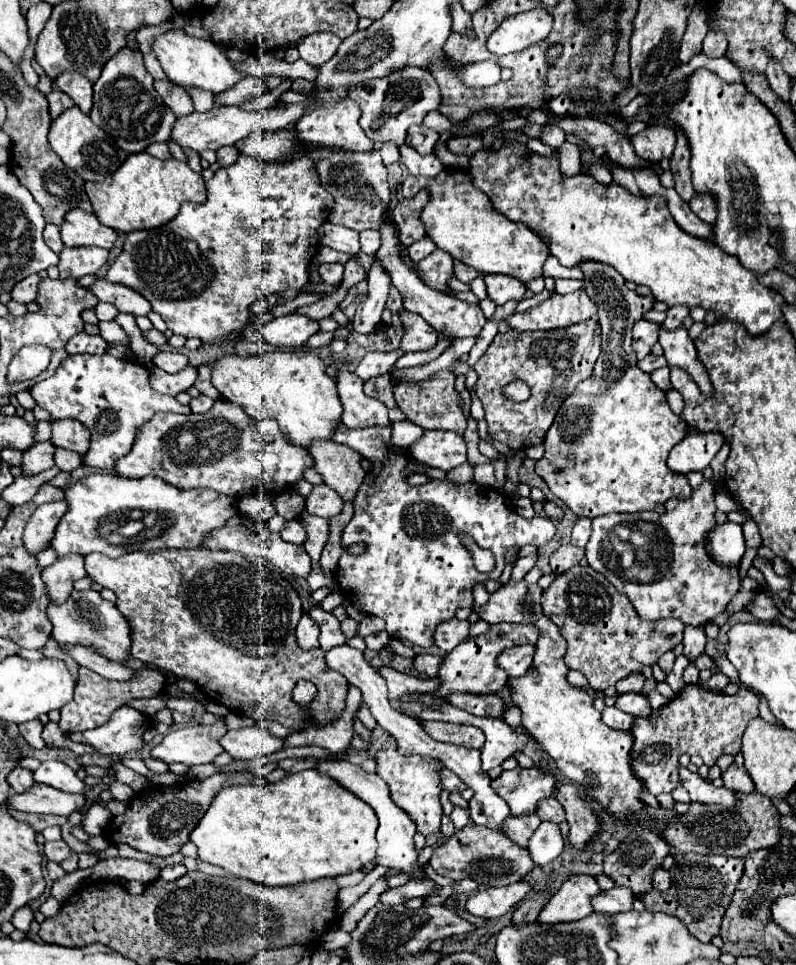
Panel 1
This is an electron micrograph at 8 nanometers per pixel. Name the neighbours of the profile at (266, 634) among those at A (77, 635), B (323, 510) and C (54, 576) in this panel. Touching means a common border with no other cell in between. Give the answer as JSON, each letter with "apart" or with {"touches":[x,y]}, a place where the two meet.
{"A":{"touches":[129,625]},"B":"apart","C":{"touches":[84,566]}}

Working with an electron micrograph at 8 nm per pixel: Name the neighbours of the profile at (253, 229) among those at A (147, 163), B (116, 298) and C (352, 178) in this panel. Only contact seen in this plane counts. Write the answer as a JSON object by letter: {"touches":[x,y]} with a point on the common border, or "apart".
{"A":{"touches":[177,214]},"B":{"touches":[132,288]},"C":{"touches":[320,183]}}

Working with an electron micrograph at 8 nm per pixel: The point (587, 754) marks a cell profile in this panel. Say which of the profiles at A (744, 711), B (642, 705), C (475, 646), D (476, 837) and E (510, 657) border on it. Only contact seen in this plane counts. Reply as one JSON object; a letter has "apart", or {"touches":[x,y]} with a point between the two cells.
{"A":{"touches":[630,761]},"B":"apart","C":{"touches":[539,633]},"D":"apart","E":{"touches":[534,654]}}

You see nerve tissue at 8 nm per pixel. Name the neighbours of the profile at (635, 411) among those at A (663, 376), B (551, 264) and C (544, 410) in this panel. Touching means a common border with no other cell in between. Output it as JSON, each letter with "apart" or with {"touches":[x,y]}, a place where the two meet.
{"A":{"touches":[656,385]},"B":{"touches":[582,272]},"C":{"touches":[580,381]}}

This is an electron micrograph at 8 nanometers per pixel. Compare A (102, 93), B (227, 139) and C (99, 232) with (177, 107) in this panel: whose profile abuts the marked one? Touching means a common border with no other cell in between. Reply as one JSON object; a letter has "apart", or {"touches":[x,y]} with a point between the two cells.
{"A":{"touches":[163,100]},"B":{"touches":[186,115]},"C":"apart"}

